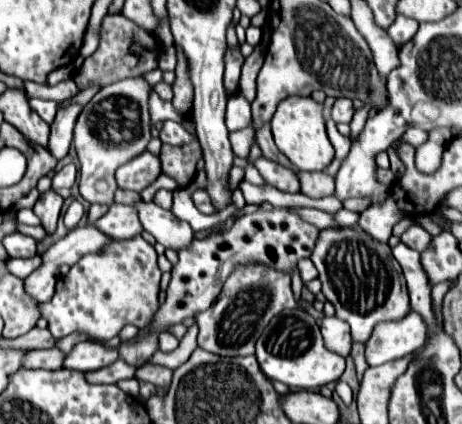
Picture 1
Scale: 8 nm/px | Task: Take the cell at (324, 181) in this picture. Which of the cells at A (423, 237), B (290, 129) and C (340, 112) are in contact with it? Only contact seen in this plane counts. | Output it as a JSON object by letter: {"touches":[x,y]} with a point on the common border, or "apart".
{"A":"apart","B":{"touches":[312,171]},"C":"apart"}

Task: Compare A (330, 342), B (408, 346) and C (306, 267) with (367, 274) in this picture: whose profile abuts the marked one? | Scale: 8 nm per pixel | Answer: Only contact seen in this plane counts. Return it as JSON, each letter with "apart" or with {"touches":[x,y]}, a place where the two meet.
{"A":{"touches":[347,324]},"B":{"touches":[386,321]},"C":{"touches":[315,266]}}

